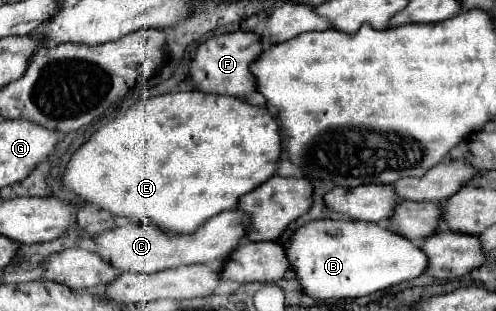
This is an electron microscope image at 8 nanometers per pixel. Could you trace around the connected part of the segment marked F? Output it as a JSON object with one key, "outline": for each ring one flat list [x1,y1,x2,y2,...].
{"outline":[[233,32,213,36,197,48,197,54,189,66,189,78,195,90,211,94,231,94,231,96,249,96,257,90,257,82,251,74,251,64,259,60,263,52,261,36,255,32]]}

